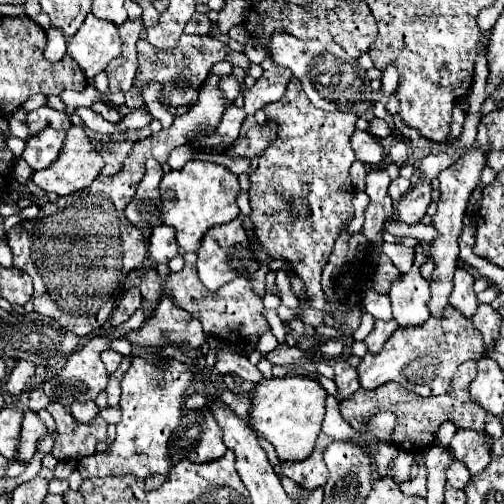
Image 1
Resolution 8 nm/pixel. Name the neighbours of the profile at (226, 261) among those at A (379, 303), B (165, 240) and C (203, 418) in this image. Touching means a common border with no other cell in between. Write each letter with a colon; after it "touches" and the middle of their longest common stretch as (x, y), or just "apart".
A: apart
B: apart
C: apart

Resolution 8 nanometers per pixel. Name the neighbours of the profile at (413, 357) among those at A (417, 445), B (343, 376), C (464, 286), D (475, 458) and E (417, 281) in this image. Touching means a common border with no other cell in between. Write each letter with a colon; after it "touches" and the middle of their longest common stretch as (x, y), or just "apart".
A: touches (416, 392)
B: touches (357, 378)
C: touches (460, 312)
D: apart
E: touches (415, 325)

